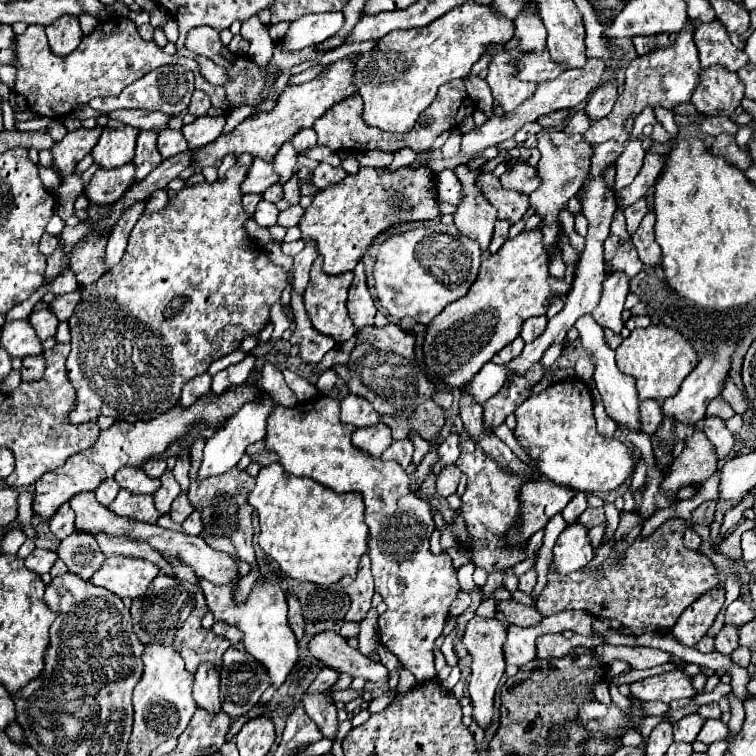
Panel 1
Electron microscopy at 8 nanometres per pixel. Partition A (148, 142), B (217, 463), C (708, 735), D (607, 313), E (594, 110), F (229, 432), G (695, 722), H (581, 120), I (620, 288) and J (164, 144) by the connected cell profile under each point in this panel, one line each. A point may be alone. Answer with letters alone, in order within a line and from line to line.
A
B F
C
D I
E
G
H
J

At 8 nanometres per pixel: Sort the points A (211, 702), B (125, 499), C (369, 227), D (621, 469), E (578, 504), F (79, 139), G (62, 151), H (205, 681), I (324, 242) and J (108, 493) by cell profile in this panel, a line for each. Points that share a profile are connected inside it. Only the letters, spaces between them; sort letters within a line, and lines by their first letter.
A H
B
C I
D
E
F G
J

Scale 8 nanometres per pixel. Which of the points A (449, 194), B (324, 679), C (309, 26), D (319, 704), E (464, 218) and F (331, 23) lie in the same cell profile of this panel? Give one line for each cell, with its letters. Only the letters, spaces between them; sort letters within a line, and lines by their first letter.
A
B
C F
D
E

